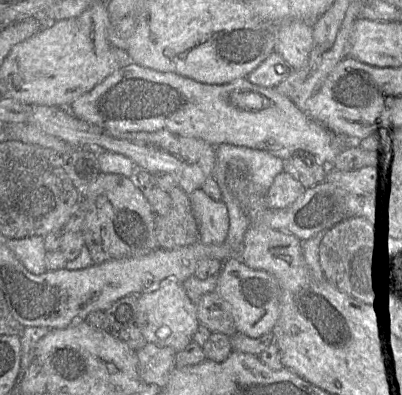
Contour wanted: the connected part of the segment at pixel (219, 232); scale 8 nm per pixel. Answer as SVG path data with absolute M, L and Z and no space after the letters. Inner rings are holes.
M201 189L189 194L189 199L198 225L198 241L207 245L220 245L226 242L229 226L226 204L211 199Z

